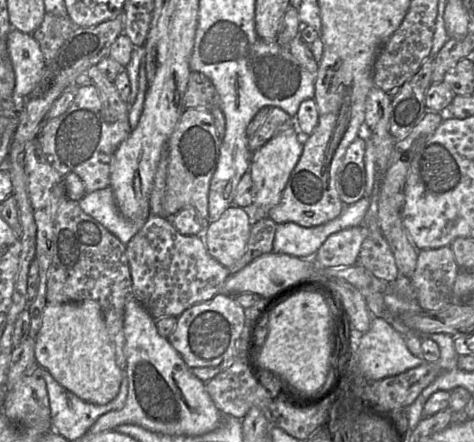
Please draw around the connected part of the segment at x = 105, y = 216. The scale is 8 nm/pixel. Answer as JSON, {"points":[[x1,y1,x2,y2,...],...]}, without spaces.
{"points":[[110,187,86,193,78,201,80,208,102,224,125,246,142,229,147,219,129,220,119,211]]}

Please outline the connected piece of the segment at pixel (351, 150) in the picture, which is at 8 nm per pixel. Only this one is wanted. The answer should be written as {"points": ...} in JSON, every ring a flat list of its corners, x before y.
{"points":[[357,137,347,148,337,173,337,191,344,205,351,205,365,196,366,141]]}

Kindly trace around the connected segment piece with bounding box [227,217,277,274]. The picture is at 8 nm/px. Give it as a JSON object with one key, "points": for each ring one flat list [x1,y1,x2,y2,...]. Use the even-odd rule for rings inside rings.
{"points":[[270,217,253,221,244,255,235,265,227,268,231,274,240,271,257,257,273,251,276,225]]}

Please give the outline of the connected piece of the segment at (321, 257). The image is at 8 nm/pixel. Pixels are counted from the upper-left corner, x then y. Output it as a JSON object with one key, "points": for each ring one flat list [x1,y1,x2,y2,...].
{"points":[[366,226,350,227,330,235,312,257,324,268,349,267,358,263,361,245,369,235]]}

